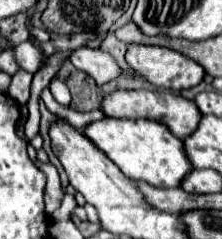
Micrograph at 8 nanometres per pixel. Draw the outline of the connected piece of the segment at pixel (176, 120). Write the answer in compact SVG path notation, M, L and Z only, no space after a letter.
M115 90L103 98L101 110L111 118L149 118L163 122L177 138L185 140L195 128L199 126L201 112L193 104L193 100L187 100L183 96L177 96L173 92L151 92L151 90Z

